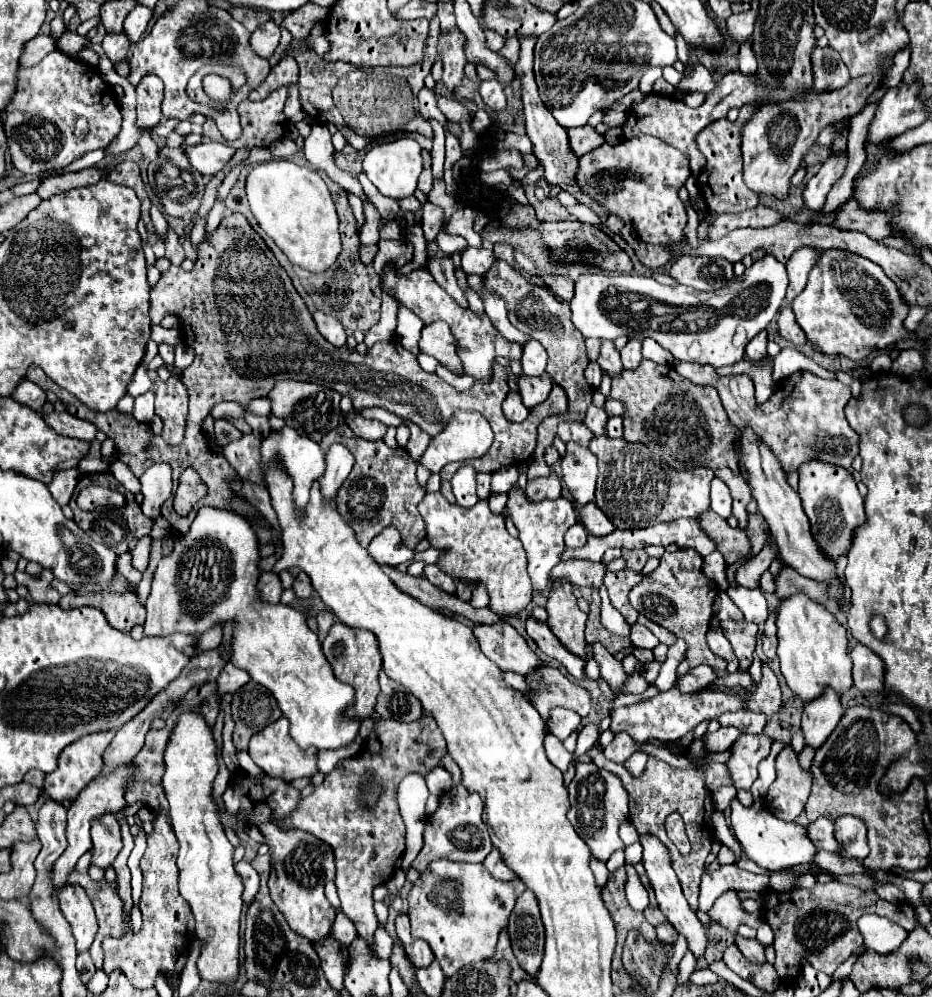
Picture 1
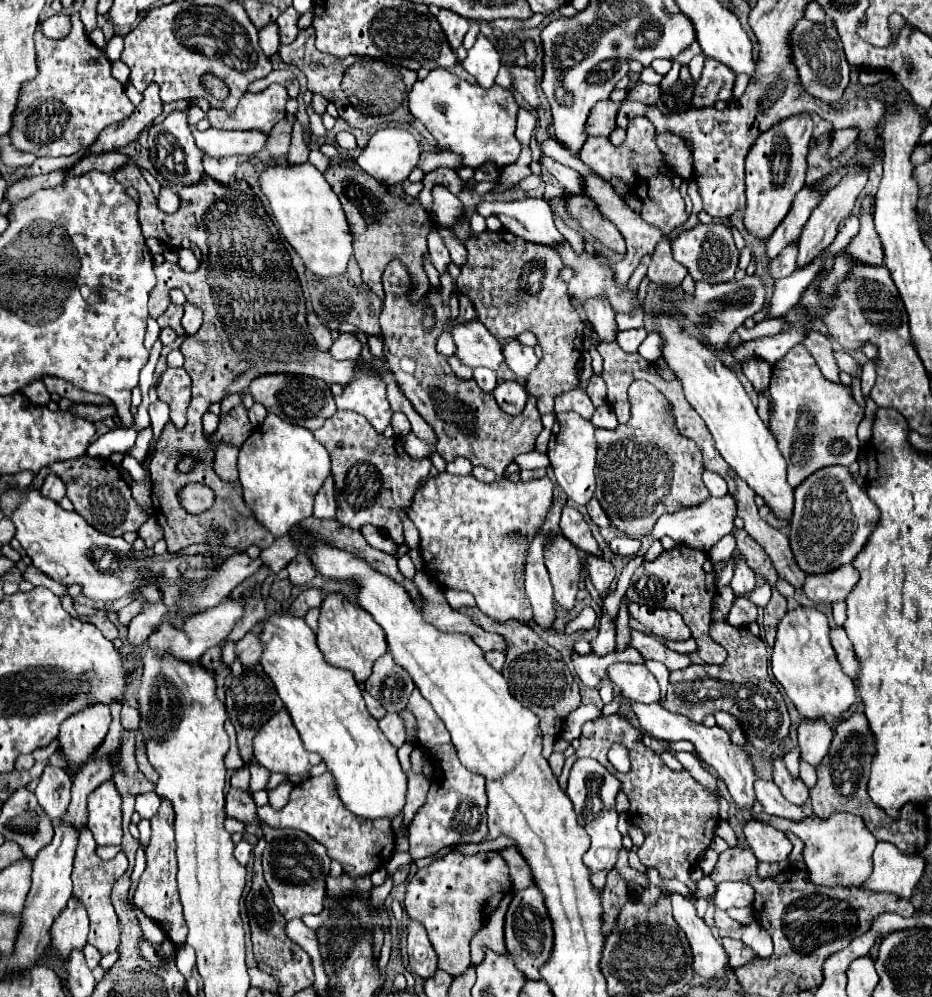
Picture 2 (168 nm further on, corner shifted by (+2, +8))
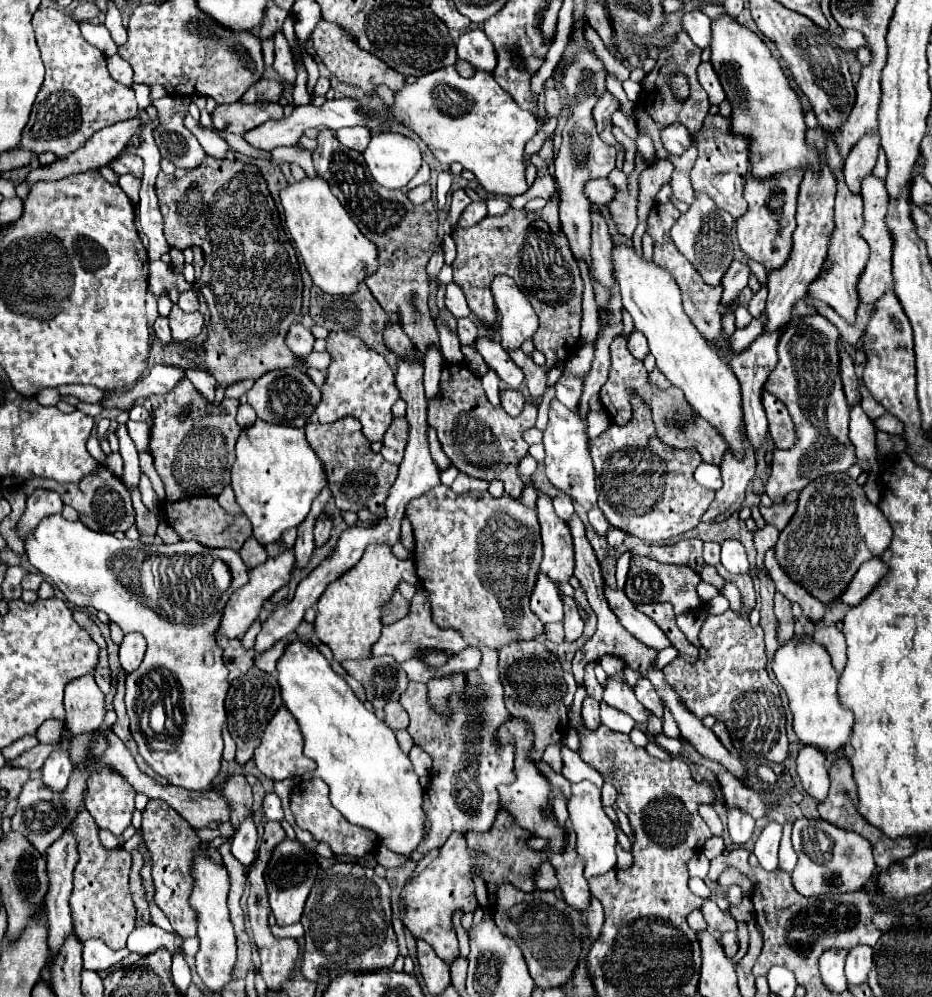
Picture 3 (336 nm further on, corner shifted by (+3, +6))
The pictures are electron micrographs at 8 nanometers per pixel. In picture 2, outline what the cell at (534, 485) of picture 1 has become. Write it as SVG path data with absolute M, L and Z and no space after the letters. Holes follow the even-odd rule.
M440 473L416 491L414 501L408 509L408 517L420 531L420 555L424 561L424 573L428 573L442 589L462 589L472 593L476 599L476 607L496 621L504 623L516 619L528 625L528 621L532 619L532 607L528 605L524 593L526 553L536 533L540 533L550 505L552 483L548 477L528 483L512 483L506 479L482 483L472 475L458 477Z

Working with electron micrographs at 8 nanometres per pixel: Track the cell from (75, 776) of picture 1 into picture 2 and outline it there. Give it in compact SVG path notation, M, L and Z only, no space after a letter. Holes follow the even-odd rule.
M94 703L76 711L60 725L60 751L70 761L70 775L92 757L96 745L100 745L108 733L110 721L110 709L102 703Z

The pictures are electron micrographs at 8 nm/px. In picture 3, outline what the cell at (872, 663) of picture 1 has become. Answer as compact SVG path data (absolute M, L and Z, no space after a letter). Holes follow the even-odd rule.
M829 625L829 627L819 627L815 629L815 641L821 643L827 653L831 655L833 659L833 667L837 673L843 671L845 667L845 659L847 659L847 645L845 645L845 635L835 627L835 625Z

